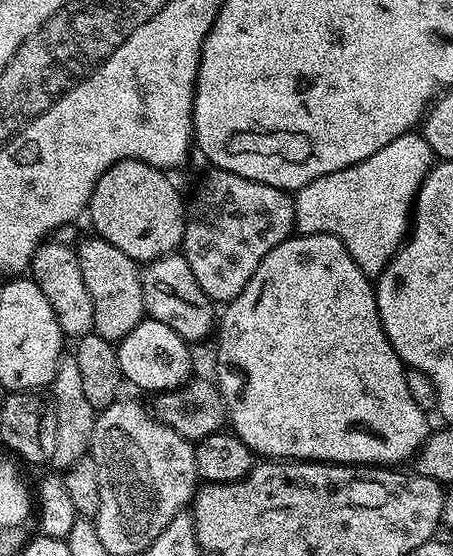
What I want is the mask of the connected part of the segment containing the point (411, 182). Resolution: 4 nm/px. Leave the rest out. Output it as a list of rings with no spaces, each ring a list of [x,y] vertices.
[[[411,133],[388,141],[372,157],[364,157],[348,169],[316,177],[294,195],[294,225],[300,235],[331,235],[344,241],[352,261],[371,277],[381,275],[390,264],[412,226],[414,201],[426,174],[434,166],[434,150],[421,133]]]

